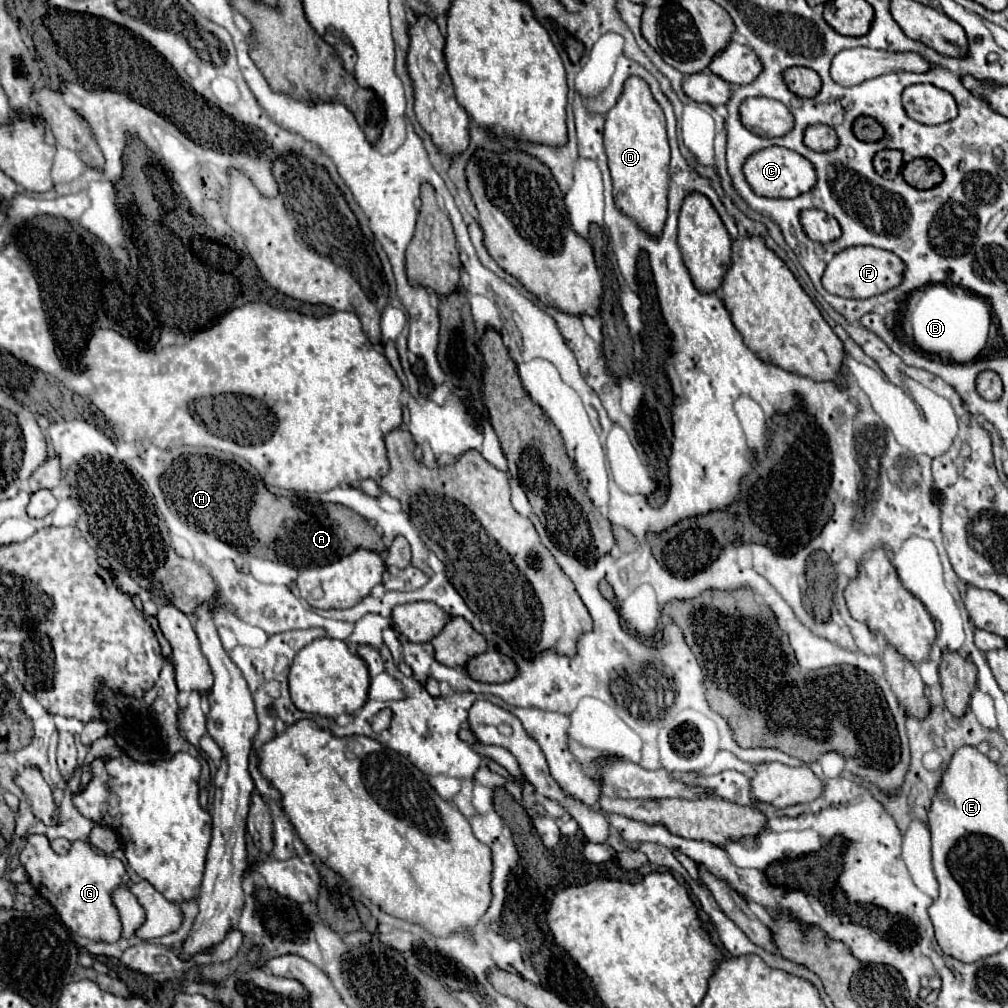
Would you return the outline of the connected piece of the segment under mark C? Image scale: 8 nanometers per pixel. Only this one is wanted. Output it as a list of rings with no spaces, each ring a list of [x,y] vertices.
[[[770,146],[766,150],[752,154],[744,164],[744,176],[758,196],[768,196],[768,198],[796,198],[798,194],[814,188],[814,184],[818,182],[818,176],[810,160],[800,156],[798,152],[780,146]]]

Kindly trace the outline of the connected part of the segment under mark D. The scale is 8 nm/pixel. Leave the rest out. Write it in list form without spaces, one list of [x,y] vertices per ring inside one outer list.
[[[628,76],[616,106],[606,114],[604,148],[614,182],[616,206],[634,218],[646,232],[658,236],[666,222],[666,194],[668,194],[668,164],[670,144],[666,136],[666,120],[660,104],[654,100],[650,86],[640,76]]]

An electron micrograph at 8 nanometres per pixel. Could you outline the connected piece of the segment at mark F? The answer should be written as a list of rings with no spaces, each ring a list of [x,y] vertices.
[[[852,246],[842,250],[828,262],[826,272],[822,276],[822,284],[830,294],[842,298],[870,298],[900,286],[902,272],[904,264],[902,260],[898,260],[898,256],[894,256],[894,252],[886,252],[874,246]]]

